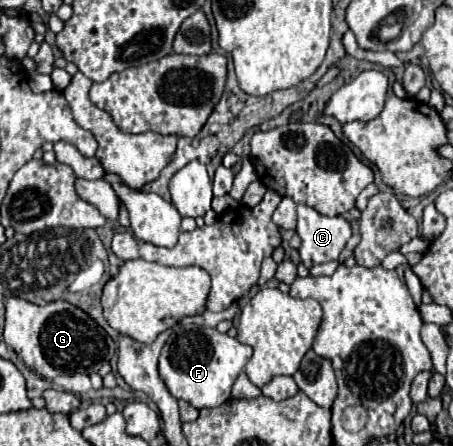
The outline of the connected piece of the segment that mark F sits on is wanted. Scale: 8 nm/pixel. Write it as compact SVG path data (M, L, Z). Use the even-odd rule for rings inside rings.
M180 325L170 333L160 353L158 371L166 389L176 397L188 401L196 409L220 407L230 399L232 385L252 357L252 349L238 339L204 325Z

